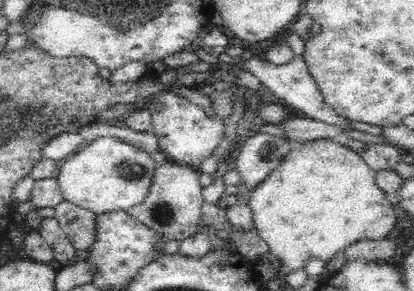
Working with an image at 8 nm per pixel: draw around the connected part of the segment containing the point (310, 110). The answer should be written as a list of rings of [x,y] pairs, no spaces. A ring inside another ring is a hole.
[[[225,52],[214,57],[214,60],[217,63],[226,62],[240,65],[244,70],[256,76],[256,78],[260,80],[261,83],[265,84],[269,90],[273,91],[277,98],[281,98],[284,102],[293,106],[293,108],[301,110],[301,112],[304,112],[309,118],[331,124],[337,128],[342,128],[342,130],[352,134],[353,124],[351,124],[349,119],[337,114],[335,109],[325,104],[324,98],[321,96],[313,77],[308,71],[308,66],[306,65],[303,56],[295,55],[289,62],[282,65],[271,64],[268,60],[258,59],[257,57],[241,61],[239,57],[231,58]]]

